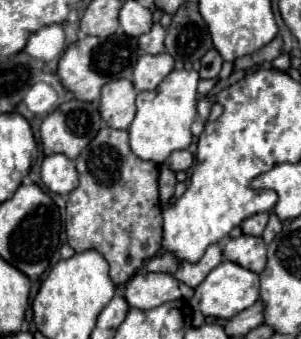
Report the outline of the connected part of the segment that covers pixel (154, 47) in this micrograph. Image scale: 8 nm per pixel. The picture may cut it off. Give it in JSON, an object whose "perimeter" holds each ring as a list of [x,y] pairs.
{"perimeter":[[[155,22],[153,28],[141,38],[143,52],[149,52],[149,54],[161,54],[161,52],[165,52],[165,44],[163,44],[165,32],[167,30],[159,22]]]}

